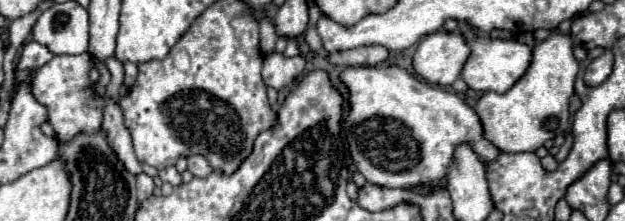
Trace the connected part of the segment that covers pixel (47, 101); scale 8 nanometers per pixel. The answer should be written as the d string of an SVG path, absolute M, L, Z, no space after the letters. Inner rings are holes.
M60 54L54 56L46 66L38 68L32 78L32 94L34 98L46 106L48 124L54 128L54 138L64 144L74 136L86 132L96 134L102 130L102 114L104 114L104 96L94 92L94 84L90 80L90 54Z

